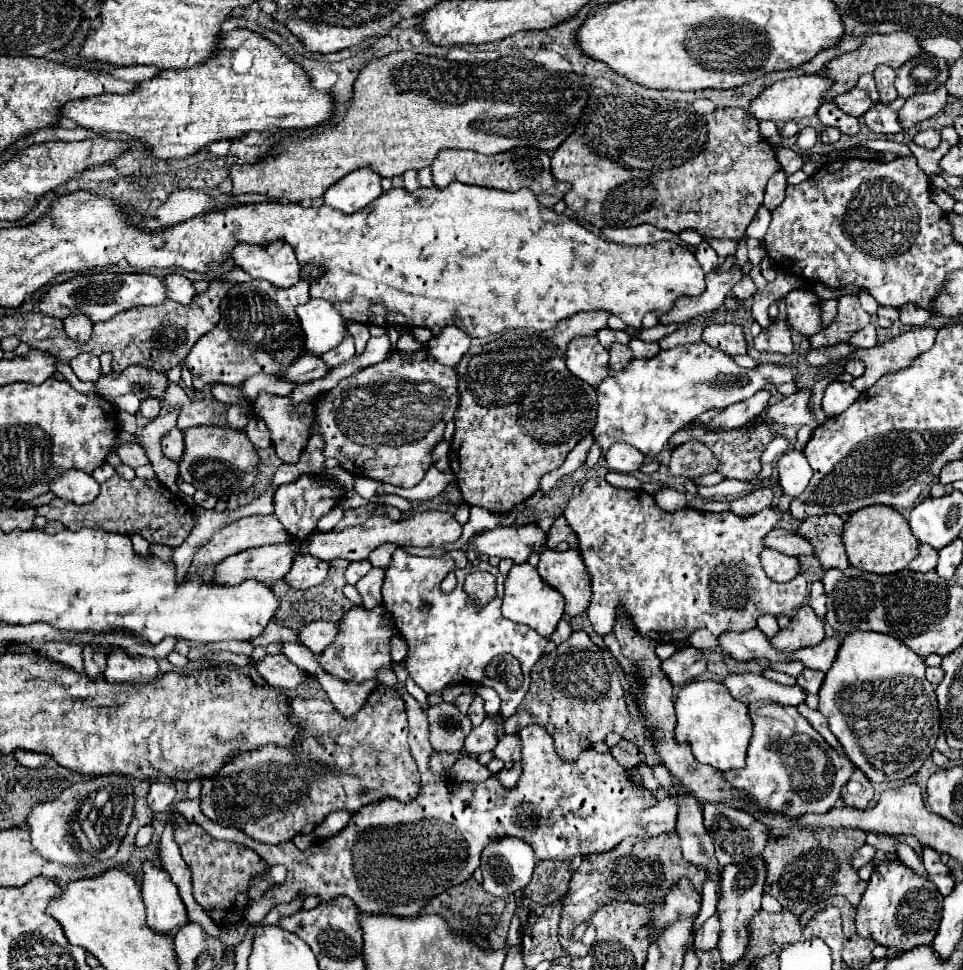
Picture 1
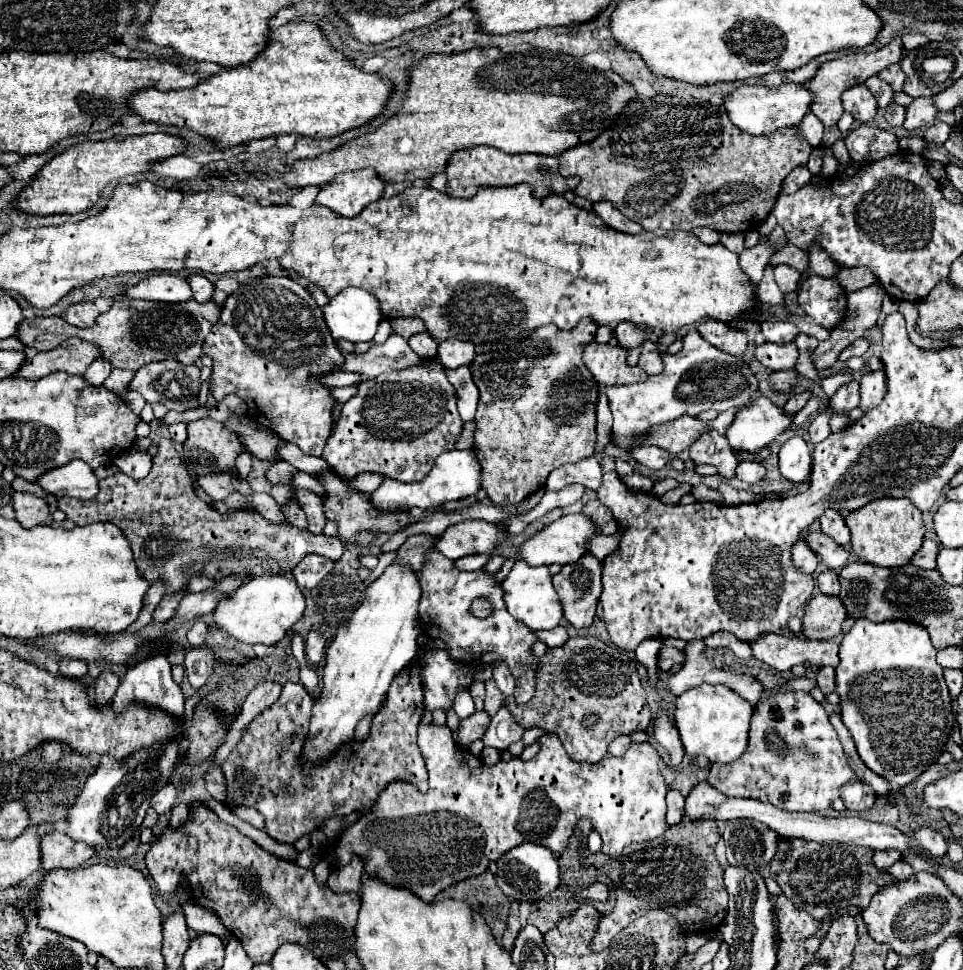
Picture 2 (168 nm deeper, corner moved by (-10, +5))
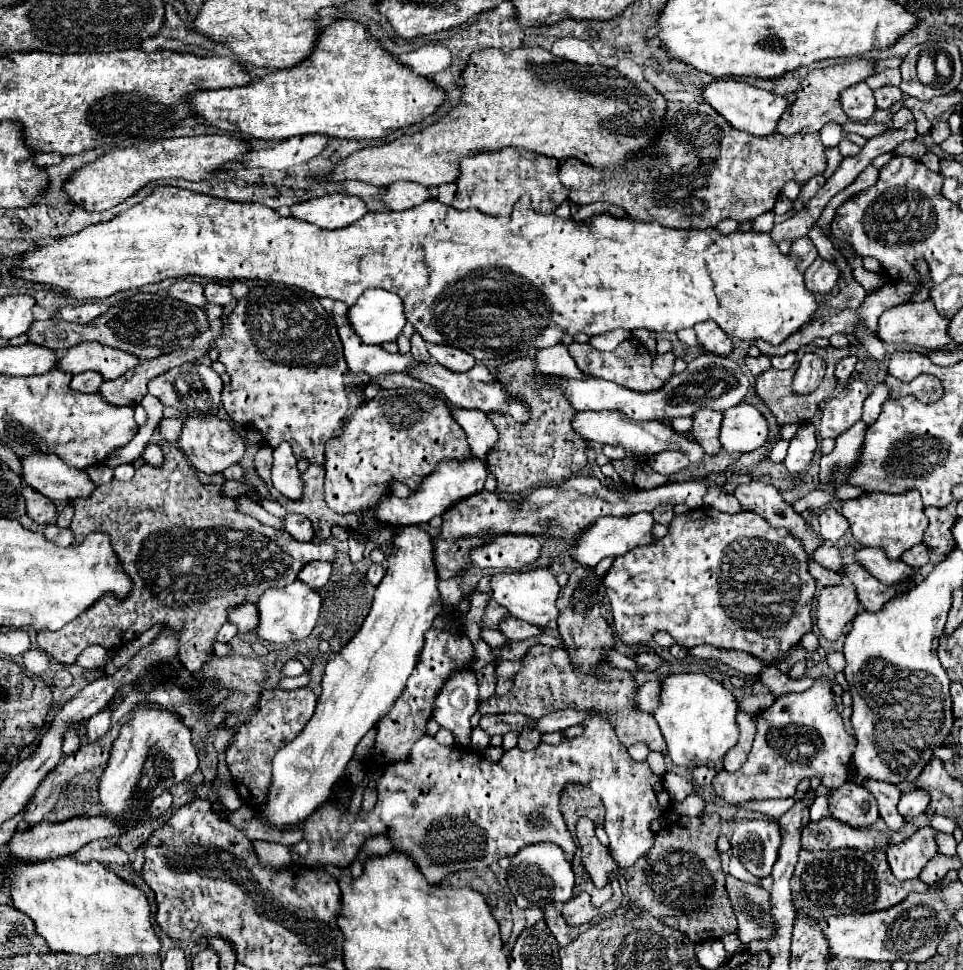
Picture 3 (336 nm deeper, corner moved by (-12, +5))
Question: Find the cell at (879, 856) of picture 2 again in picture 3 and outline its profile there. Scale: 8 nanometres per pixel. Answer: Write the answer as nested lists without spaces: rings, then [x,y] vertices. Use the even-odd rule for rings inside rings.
[[[926,826],[926,828],[920,828],[910,840],[888,846],[888,850],[886,850],[888,866],[898,880],[918,878],[918,874],[922,872],[926,862],[938,852],[934,834],[936,834],[936,830]]]

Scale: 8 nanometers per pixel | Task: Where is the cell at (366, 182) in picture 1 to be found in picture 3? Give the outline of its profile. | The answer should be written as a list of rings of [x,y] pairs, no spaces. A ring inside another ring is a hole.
[[[328,194],[322,198],[312,198],[290,208],[290,216],[310,222],[318,228],[344,228],[360,220],[368,212],[366,204],[358,196]]]

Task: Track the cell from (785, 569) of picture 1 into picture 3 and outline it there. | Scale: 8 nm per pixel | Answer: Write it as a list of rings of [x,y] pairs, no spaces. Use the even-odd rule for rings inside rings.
[[[820,546],[814,552],[814,560],[822,564],[824,568],[842,574],[844,572],[844,562],[842,562],[842,550],[836,546]]]

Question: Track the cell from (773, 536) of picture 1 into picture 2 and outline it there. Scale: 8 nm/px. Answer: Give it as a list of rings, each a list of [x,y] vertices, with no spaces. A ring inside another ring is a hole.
[[[810,530],[806,532],[804,540],[808,542],[808,546],[818,554],[822,556],[822,562],[832,568],[832,570],[840,570],[846,562],[848,562],[848,552],[836,544],[832,538],[828,538],[826,534],[822,534],[822,530]]]

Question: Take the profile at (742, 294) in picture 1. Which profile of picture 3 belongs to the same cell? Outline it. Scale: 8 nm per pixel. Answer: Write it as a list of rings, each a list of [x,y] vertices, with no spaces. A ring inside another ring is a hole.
[[[816,258],[816,262],[806,270],[804,276],[808,290],[812,290],[814,294],[828,294],[836,286],[840,270],[834,260]]]

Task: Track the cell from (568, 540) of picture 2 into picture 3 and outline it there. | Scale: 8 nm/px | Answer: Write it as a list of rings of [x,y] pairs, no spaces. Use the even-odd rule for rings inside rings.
[[[634,514],[630,518],[600,518],[598,522],[594,522],[594,526],[590,526],[590,530],[586,530],[586,534],[582,534],[582,538],[578,538],[578,542],[572,544],[570,552],[580,564],[594,568],[600,560],[608,556],[622,556],[634,546],[654,544],[656,538],[652,534],[652,526],[652,514]]]

